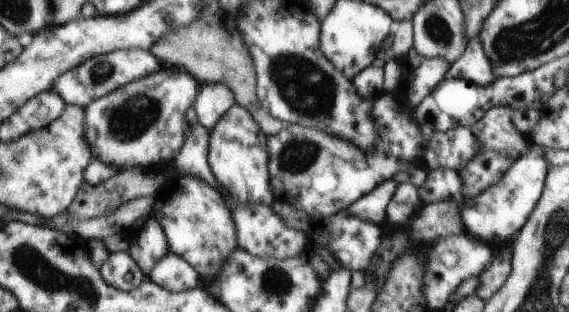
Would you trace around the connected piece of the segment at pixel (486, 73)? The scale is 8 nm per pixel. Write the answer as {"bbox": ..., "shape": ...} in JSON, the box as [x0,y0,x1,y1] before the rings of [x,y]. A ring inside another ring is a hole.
{"bbox":[444,34,495,87],"shape":[[[479,34],[466,44],[463,54],[449,65],[444,78],[463,79],[480,87],[489,86],[495,80]]]}

